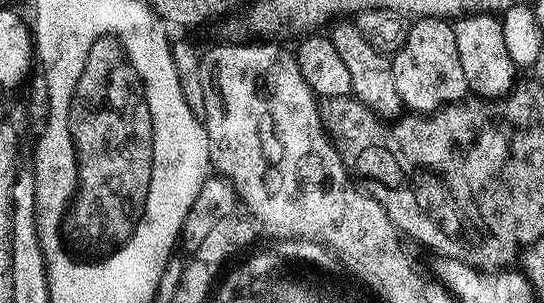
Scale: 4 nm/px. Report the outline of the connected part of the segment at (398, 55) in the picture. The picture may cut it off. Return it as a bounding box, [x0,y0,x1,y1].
[391,16,454,114]

